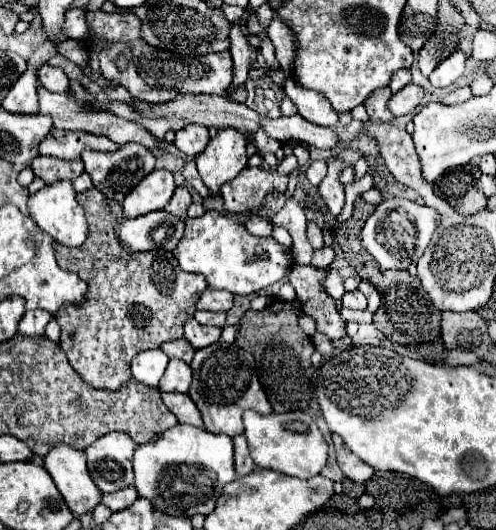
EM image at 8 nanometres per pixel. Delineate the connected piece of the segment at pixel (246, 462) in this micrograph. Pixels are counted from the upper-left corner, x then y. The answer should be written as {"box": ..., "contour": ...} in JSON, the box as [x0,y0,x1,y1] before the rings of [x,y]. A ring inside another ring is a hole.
{"box":[234,435,256,477],"contour":[[[236,435],[234,439],[234,459],[236,459],[236,473],[238,477],[244,477],[256,469],[250,453],[248,453],[248,443],[244,435]]]}

